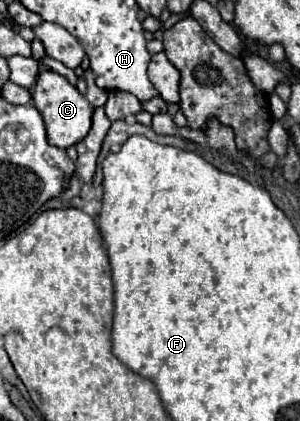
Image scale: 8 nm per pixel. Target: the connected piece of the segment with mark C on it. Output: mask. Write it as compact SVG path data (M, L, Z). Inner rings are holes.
M50 69L40 73L40 77L38 77L36 85L34 85L34 91L32 91L32 99L34 99L34 105L38 107L38 111L44 117L46 133L48 133L48 143L50 145L66 149L70 145L76 145L80 139L84 139L88 135L90 125L92 125L92 111L94 111L94 107L60 73L50 71Z

